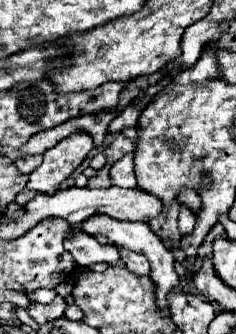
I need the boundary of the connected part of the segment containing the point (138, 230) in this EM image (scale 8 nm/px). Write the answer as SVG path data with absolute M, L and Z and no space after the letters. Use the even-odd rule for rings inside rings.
M96 215L96 217L90 217L86 219L82 225L80 225L82 231L88 231L90 235L104 235L108 237L114 245L120 245L120 247L126 247L130 251L136 251L136 253L142 253L148 261L150 261L150 279L154 281L156 285L156 303L158 303L158 309L164 311L164 315L168 315L168 299L166 295L178 287L178 273L174 271L174 255L164 247L164 243L160 241L158 235L154 235L150 231L150 227L146 223L130 223L130 221L116 221L108 215Z

